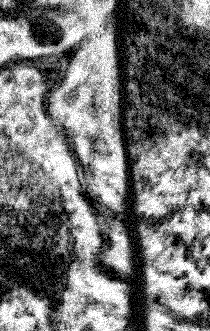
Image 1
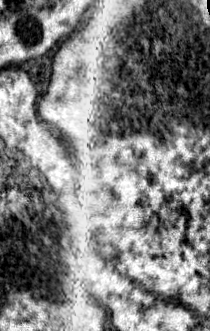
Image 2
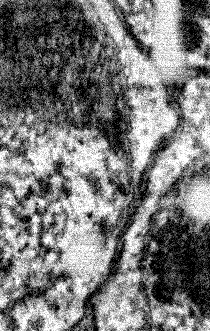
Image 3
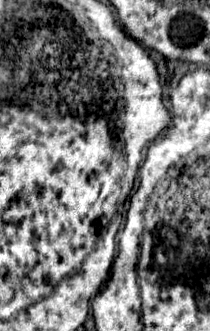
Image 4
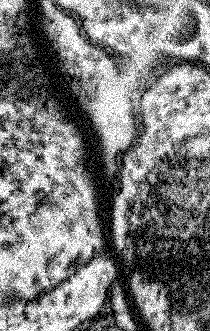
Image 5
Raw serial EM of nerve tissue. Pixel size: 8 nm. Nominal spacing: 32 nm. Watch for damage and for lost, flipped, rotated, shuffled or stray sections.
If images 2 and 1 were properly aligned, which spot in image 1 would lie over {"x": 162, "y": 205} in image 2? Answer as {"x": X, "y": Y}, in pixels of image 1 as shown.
{"x": 155, "y": 204}

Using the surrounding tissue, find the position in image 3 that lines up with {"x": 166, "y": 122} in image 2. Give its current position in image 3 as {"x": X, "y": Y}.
{"x": 43, "y": 112}

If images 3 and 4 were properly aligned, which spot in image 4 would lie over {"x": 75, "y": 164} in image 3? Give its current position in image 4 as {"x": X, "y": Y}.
{"x": 77, "y": 164}

